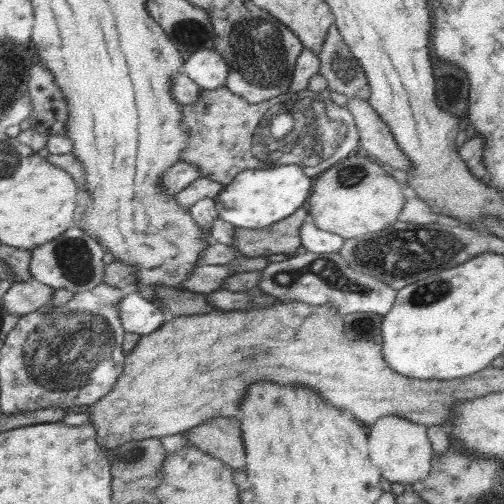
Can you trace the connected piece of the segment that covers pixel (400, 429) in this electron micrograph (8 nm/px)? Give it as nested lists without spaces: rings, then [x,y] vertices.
[[[383,416],[366,430],[371,464],[380,469],[384,480],[410,487],[428,476],[436,453],[432,450],[432,444],[426,435],[427,427],[404,420],[400,416]]]

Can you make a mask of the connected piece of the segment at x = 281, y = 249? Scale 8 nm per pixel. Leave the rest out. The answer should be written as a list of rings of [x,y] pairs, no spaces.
[[[303,206],[286,219],[272,227],[246,229],[236,228],[235,242],[230,245],[242,256],[269,257],[278,254],[292,254],[302,247],[300,228],[310,220],[309,210]]]

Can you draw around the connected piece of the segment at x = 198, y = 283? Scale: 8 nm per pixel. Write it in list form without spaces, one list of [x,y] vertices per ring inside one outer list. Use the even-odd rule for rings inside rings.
[[[199,264],[187,275],[182,288],[208,294],[214,292],[214,290],[222,289],[222,284],[234,273],[228,264]]]

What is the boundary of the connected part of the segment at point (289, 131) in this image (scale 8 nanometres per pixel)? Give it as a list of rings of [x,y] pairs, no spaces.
[[[225,86],[216,90],[201,89],[198,102],[182,105],[180,109],[182,125],[188,127],[188,148],[184,148],[180,161],[194,163],[200,169],[201,178],[220,182],[223,186],[230,184],[238,172],[250,168],[276,168],[284,164],[298,165],[308,179],[314,180],[334,163],[355,154],[360,147],[359,130],[349,109],[323,100],[320,93],[308,88],[298,92],[288,90],[258,104],[250,104]]]

